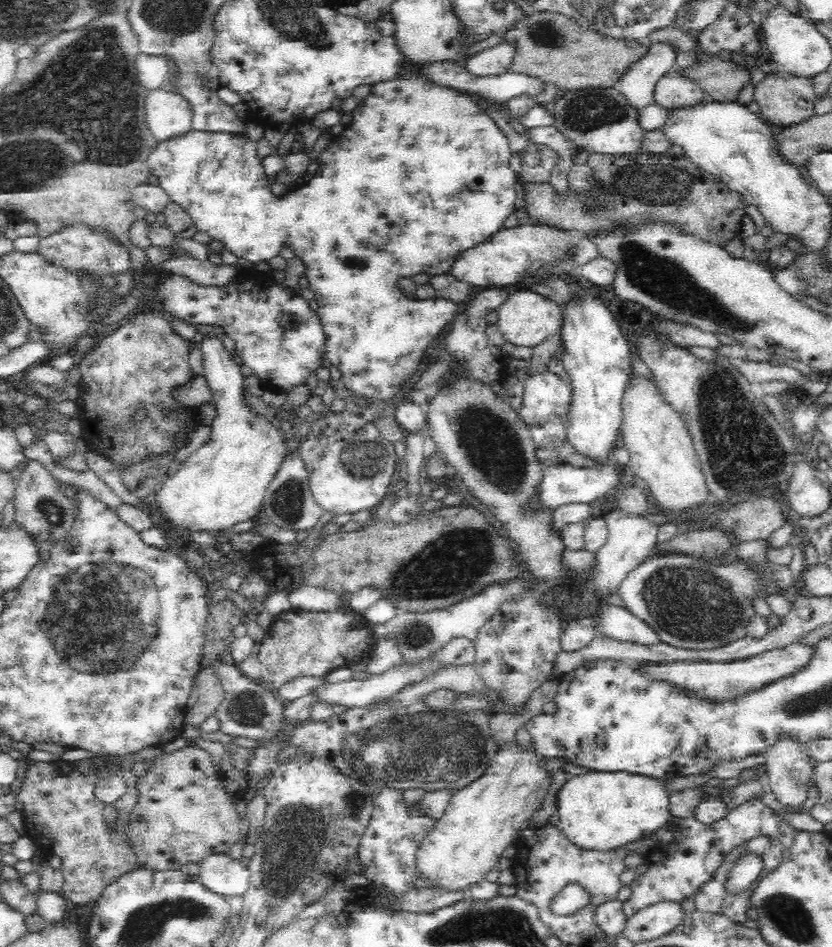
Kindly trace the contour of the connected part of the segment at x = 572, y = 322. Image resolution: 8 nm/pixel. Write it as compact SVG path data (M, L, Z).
M586 296L562 308L564 318L562 322L562 346L560 350L564 353L562 364L568 373L568 382L571 384L571 399L564 420L564 433L566 433L567 444L570 445L580 456L586 456L594 467L607 467L610 460L614 461L612 453L614 445L619 438L621 431L621 421L623 420L621 402L623 392L631 369L631 345L621 334L620 326L611 314L608 307L605 307L599 298Z

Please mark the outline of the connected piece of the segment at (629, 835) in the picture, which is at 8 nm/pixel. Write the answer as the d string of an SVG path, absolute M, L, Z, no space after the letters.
M588 772L574 776L558 792L557 808L560 817L559 828L564 832L567 840L584 851L611 852L626 848L626 844L636 842L644 836L652 834L672 820L669 794L664 784L639 775L626 772L598 773Z

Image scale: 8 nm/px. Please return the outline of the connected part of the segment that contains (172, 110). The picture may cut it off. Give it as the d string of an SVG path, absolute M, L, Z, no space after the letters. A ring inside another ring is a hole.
M150 91L145 99L145 119L158 142L170 140L192 130L192 105L180 93Z

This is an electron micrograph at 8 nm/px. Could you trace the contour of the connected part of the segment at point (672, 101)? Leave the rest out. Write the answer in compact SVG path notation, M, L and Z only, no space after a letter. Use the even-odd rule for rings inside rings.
M669 72L658 80L654 104L672 111L680 108L694 108L698 104L707 102L707 99L698 84L685 80L674 72Z

